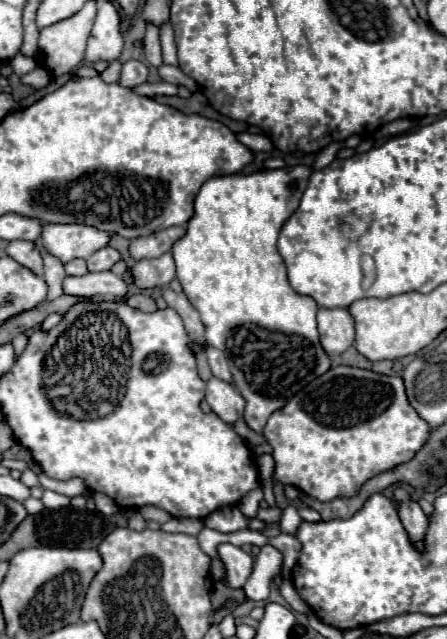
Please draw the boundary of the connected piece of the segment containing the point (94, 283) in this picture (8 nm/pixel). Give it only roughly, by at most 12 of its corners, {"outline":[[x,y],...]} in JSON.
{"outline":[[113,272],[67,276],[77,298],[121,298],[127,282]]}

